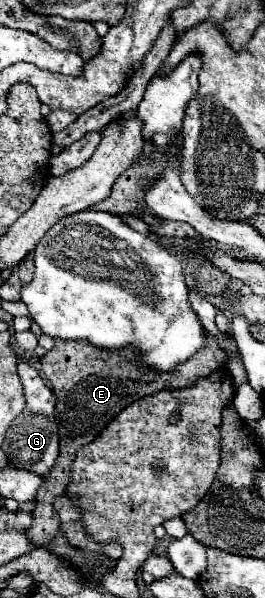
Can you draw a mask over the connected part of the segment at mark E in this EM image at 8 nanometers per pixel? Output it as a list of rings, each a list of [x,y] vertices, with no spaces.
[[[209,335],[209,345],[203,351],[195,353],[187,363],[179,365],[175,371],[151,373],[137,367],[131,349],[117,353],[117,351],[95,349],[93,345],[89,345],[89,341],[55,339],[55,347],[39,359],[39,369],[57,397],[55,413],[57,413],[61,441],[59,441],[57,463],[45,475],[45,485],[41,485],[43,489],[39,489],[37,493],[33,523],[31,529],[27,531],[29,551],[33,551],[35,547],[46,547],[59,531],[59,517],[53,509],[53,501],[55,497],[65,495],[65,489],[71,481],[71,463],[75,459],[77,449],[91,443],[105,429],[105,425],[109,425],[111,419],[115,419],[117,413],[121,413],[133,401],[163,389],[191,387],[201,377],[209,377],[211,373],[223,369],[223,349],[217,345],[217,339]]]

